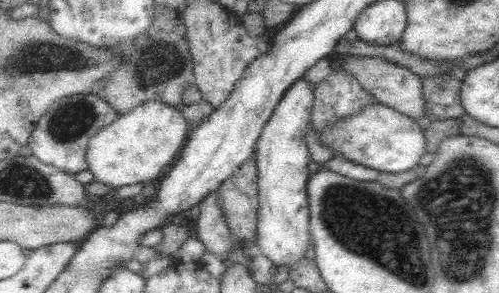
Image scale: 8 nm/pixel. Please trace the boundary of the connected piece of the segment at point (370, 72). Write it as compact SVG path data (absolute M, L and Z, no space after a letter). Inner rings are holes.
M341 55L335 59L335 63L341 70L353 74L359 80L359 84L373 95L377 102L384 103L415 121L426 115L421 78L406 67L401 67L398 63L391 63L382 57L359 57L358 55Z

